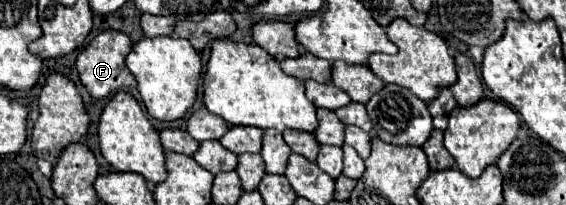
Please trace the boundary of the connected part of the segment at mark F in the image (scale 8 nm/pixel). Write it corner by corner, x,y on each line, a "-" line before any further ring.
104,30
78,54
76,70
80,74
82,84
94,98
106,98
122,88
136,86
136,80
124,62
126,56
130,54
130,48
132,48
132,40
126,34
116,30

